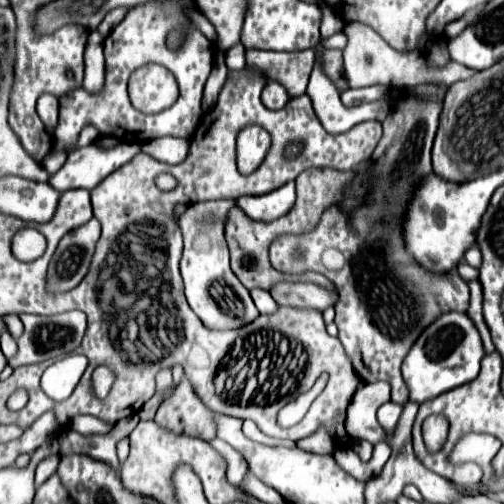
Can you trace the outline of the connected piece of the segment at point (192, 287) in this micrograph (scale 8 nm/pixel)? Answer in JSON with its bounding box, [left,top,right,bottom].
[179,199,259,329]

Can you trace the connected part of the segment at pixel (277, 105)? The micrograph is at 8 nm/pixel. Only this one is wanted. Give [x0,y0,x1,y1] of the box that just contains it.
[261,81,291,109]

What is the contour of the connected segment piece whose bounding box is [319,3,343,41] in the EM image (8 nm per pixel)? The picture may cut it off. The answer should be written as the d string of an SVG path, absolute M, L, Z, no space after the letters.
M319 3L319 5L321 5L321 11L323 11L321 41L325 41L325 39L329 39L331 35L335 35L335 33L339 33L343 29L343 21L335 11L331 11L329 7L323 7L323 3Z

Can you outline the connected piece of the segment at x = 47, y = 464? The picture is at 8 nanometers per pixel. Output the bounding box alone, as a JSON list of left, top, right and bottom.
[35,455,60,487]

